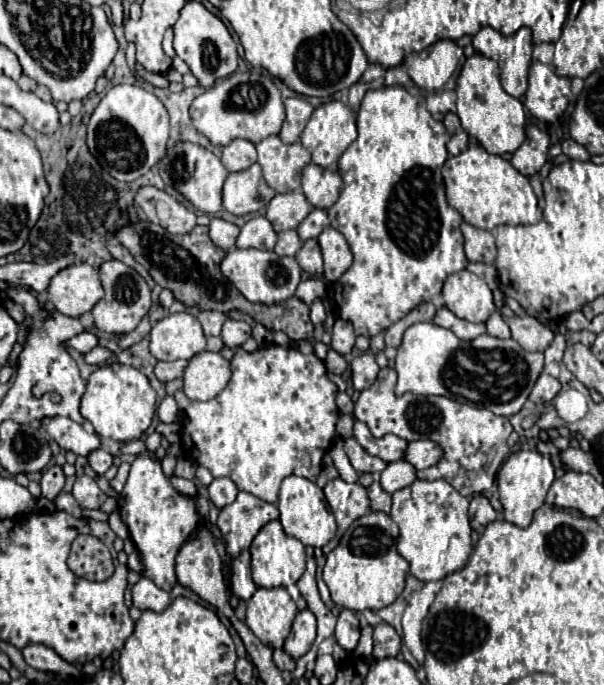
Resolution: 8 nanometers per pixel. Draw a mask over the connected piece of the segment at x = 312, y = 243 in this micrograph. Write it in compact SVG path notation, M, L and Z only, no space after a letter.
M306 240L296 254L296 262L308 274L322 274L322 254L320 244L316 240Z

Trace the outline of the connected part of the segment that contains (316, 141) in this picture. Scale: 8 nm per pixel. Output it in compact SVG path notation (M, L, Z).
M338 100L320 104L312 112L300 136L302 146L312 154L312 162L324 168L334 166L334 162L338 162L338 158L354 140L356 116L346 104Z

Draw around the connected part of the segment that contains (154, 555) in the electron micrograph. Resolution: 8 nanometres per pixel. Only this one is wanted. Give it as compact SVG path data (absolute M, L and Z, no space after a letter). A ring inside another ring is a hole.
M138 456L130 466L126 486L118 496L118 512L124 524L128 526L130 538L142 558L142 576L150 578L160 588L172 588L176 584L176 552L180 550L180 544L188 540L188 532L192 532L196 524L202 524L194 498L182 496L172 488L170 480L164 476L160 468L158 458Z

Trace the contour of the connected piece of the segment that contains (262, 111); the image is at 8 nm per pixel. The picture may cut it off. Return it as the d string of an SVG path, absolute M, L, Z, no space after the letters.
M236 72L200 94L190 104L190 118L192 126L202 132L212 144L226 146L236 138L258 144L266 136L280 132L284 122L284 104L280 90L272 84L266 72Z

